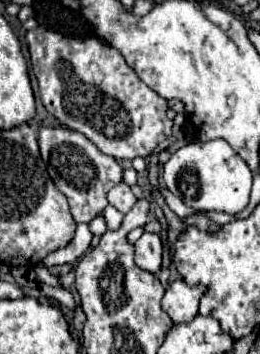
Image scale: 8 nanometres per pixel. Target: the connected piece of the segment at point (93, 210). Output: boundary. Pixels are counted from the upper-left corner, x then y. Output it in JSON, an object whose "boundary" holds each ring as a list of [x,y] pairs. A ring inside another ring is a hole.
{"boundary":[[[40,128],[38,144],[52,182],[68,198],[74,220],[88,224],[94,216],[100,216],[108,206],[108,190],[122,182],[122,166],[112,156],[102,154],[88,138],[68,128]]]}

